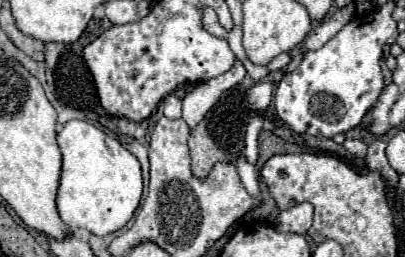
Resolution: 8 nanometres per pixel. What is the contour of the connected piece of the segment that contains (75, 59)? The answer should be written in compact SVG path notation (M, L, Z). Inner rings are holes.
M91 20L83 36L61 54L55 70L55 86L61 102L79 110L93 110L97 114L103 114L103 108L97 98L93 76L83 60L83 48L93 42L101 32L101 20Z

